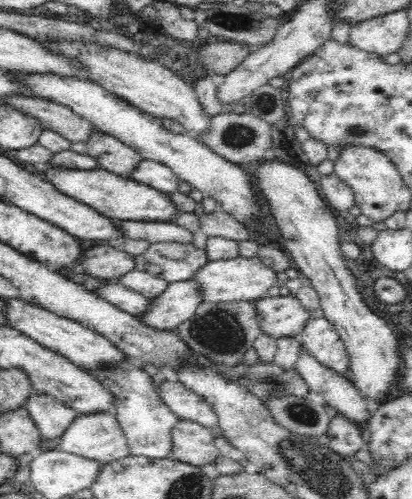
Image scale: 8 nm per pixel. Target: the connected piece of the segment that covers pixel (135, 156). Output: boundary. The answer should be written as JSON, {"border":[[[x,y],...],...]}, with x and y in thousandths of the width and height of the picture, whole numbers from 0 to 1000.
{"border":[[[226,257],[209,281],[209,307],[231,317],[240,339],[313,355],[350,317],[267,269]]]}

